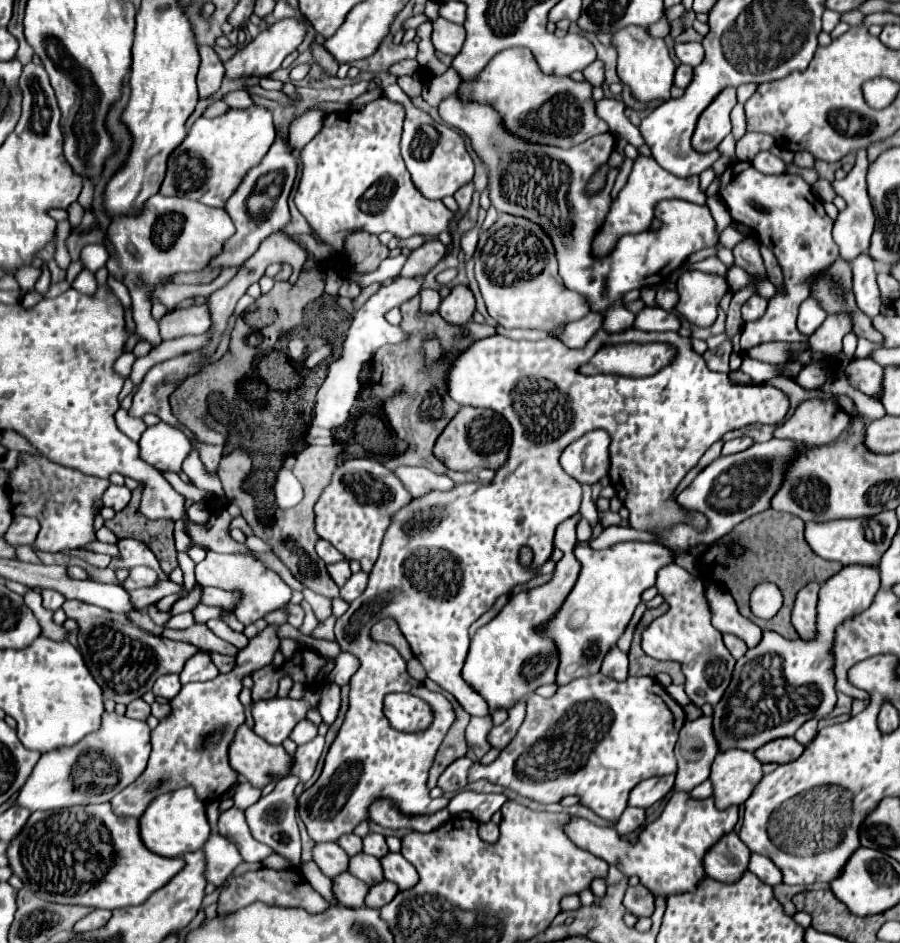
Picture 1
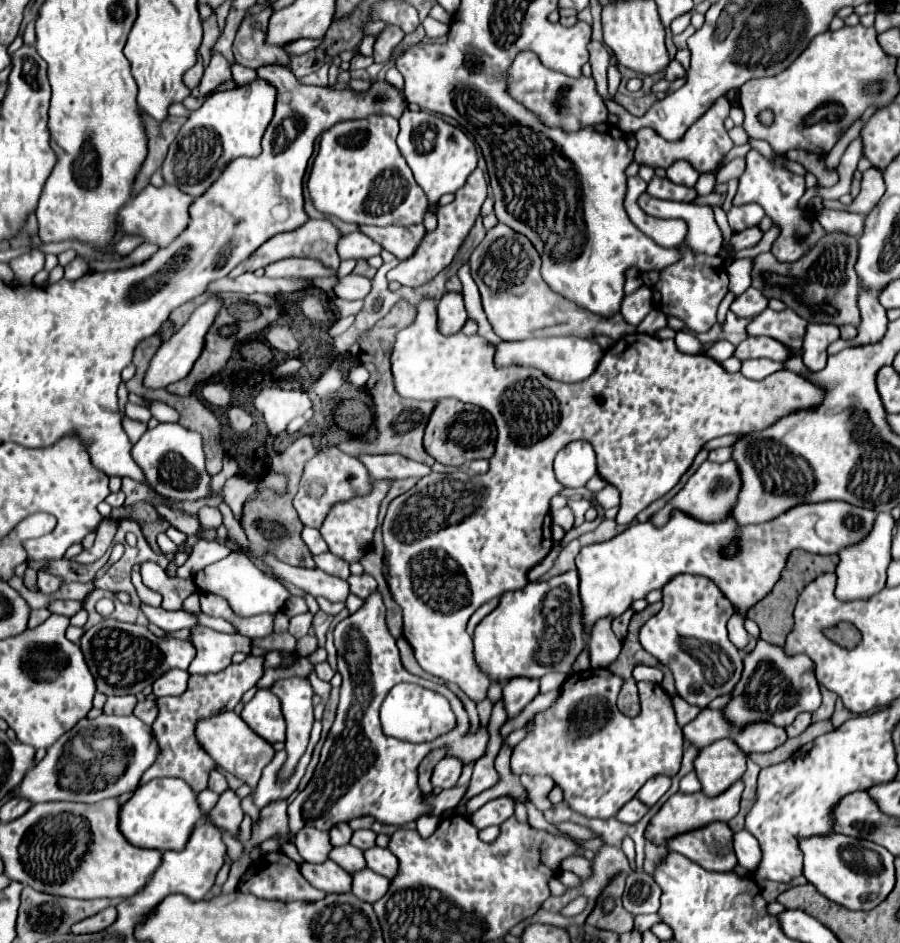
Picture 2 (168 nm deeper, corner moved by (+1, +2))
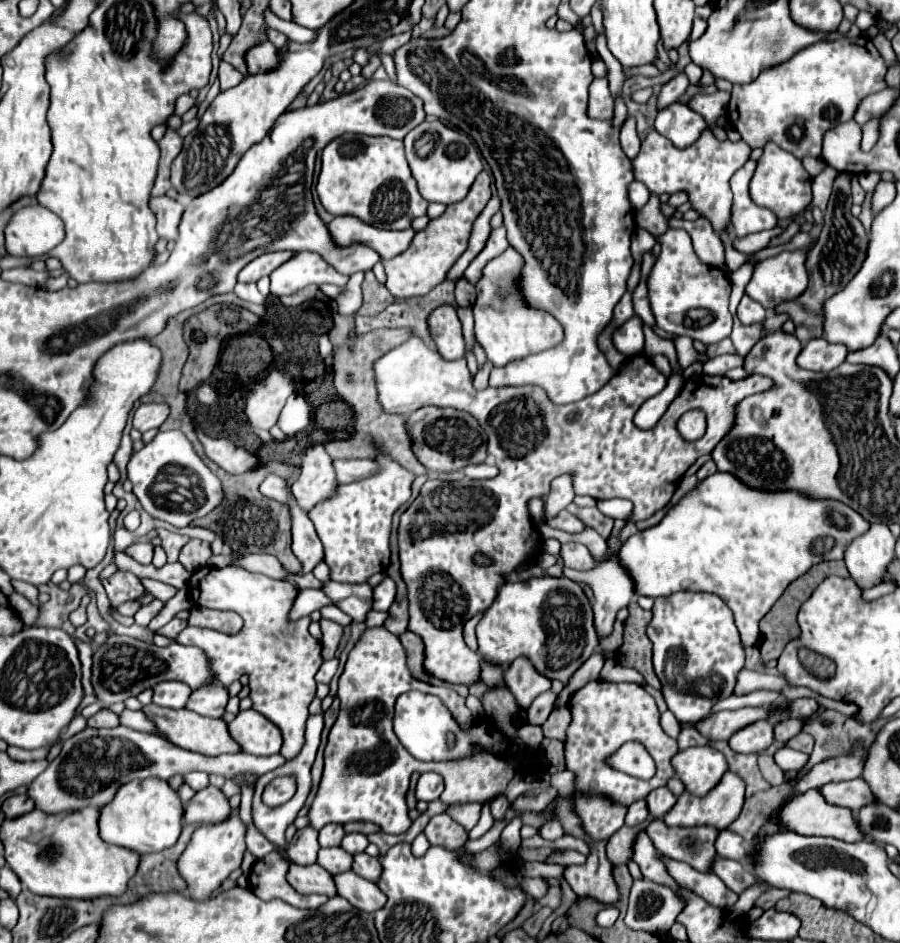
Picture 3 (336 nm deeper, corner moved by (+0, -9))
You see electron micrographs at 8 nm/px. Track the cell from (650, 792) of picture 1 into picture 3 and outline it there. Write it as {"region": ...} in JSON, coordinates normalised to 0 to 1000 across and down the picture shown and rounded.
{"region":[[[731,835],[722,839],[722,843],[718,845],[718,852],[724,866],[738,866],[749,856],[751,843],[742,835]]]}

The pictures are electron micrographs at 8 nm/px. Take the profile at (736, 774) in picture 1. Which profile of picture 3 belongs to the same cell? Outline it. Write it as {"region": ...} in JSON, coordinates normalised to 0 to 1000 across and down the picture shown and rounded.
{"region":[[[789,790],[756,794],[756,799],[747,803],[747,811],[762,839],[769,839],[769,843],[776,845],[784,843],[793,832],[798,832],[802,822],[809,818],[804,801]]]}

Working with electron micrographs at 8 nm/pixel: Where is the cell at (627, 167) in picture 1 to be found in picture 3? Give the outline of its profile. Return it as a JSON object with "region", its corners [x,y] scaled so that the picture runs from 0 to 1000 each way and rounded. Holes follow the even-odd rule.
{"region":[[[742,243],[729,256],[736,260],[736,268],[720,294],[720,317],[729,345],[749,357],[762,355],[782,366],[807,359],[813,351],[813,334],[809,330],[811,298],[807,290],[780,279],[769,264],[767,249],[758,243]],[[769,330],[776,330],[773,338],[767,336]]]}

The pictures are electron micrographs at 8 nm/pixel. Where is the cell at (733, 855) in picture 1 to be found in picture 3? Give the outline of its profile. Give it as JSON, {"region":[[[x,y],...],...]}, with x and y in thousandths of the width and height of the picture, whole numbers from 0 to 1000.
{"region":[[[727,869],[718,883],[727,892],[729,902],[736,907],[760,913],[776,924],[789,924],[796,909],[793,892],[798,879],[793,877],[742,877],[736,869]]]}

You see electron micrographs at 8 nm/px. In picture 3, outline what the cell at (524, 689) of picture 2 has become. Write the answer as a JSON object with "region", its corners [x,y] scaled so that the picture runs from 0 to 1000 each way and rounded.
{"region":[[[576,697],[576,701],[569,701],[569,705],[560,709],[560,724],[571,735],[580,752],[584,752],[600,735],[609,733],[613,726],[613,722],[602,718],[602,714],[598,714],[593,705],[584,701],[584,697]]]}

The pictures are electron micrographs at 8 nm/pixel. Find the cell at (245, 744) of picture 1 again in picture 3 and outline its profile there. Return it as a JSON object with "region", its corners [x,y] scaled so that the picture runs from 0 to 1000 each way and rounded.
{"region":[[[171,745],[158,750],[160,758],[171,767],[173,775],[184,779],[187,786],[191,786],[193,790],[202,792],[202,794],[209,794],[209,796],[216,796],[216,799],[222,799],[222,801],[233,801],[233,803],[240,803],[244,799],[264,799],[264,790],[260,788],[260,784],[256,782],[253,777],[253,771],[247,762],[233,762],[233,760],[224,760],[220,756],[213,756],[209,752],[184,752],[184,750],[176,750]]]}

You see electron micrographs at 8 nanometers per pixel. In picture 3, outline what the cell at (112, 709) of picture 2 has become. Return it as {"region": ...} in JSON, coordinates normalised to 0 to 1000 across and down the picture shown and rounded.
{"region":[[[111,752],[104,760],[100,760],[96,765],[98,771],[104,771],[104,773],[113,773],[113,771],[129,771],[131,769],[131,758],[120,754],[120,752]]]}

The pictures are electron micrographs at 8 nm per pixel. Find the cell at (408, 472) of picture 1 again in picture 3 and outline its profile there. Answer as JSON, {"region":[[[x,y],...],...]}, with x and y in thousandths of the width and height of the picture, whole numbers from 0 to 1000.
{"region":[[[376,487],[371,489],[371,499],[376,506],[376,514],[380,512],[391,512],[411,506],[418,502],[418,493],[413,487]]]}

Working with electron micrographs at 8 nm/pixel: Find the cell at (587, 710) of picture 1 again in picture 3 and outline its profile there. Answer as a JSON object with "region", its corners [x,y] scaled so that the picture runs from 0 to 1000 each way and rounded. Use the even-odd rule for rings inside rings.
{"region":[[[656,722],[647,729],[631,745],[636,756],[636,767],[631,771],[631,784],[627,790],[629,815],[640,820],[640,837],[669,841],[689,854],[702,854],[709,847],[716,847],[724,837],[736,835],[749,824],[749,815],[744,805],[753,799],[751,784],[742,782],[733,771],[731,750],[711,726],[707,724],[676,724],[676,722]],[[700,784],[709,784],[724,805],[729,807],[729,822],[720,828],[700,824],[696,820],[682,818],[673,811],[673,803],[678,803],[689,790]]]}

